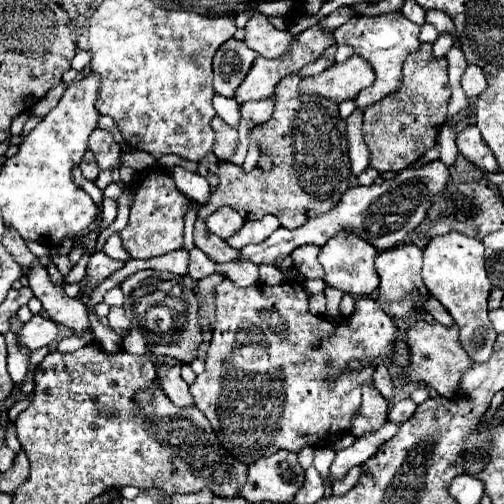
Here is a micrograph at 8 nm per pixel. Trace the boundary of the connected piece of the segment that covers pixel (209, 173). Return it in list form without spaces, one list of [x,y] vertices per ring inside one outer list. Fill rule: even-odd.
[[[211,152],[203,160],[199,160],[199,168],[197,168],[197,174],[209,182],[211,192],[215,192],[215,186],[217,186],[217,162],[219,162],[217,156],[213,156]]]

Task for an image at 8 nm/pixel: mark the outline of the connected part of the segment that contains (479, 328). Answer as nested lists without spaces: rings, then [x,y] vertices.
[[[449,232],[447,236],[431,238],[429,246],[423,250],[423,280],[431,296],[435,296],[445,310],[451,314],[459,326],[459,342],[463,350],[475,364],[487,362],[493,350],[497,332],[487,318],[487,298],[491,292],[491,282],[485,272],[483,244],[475,238],[467,238],[459,232]]]

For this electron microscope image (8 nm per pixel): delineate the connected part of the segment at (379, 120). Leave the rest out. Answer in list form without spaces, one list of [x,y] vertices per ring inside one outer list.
[[[421,44],[419,50],[415,50],[415,52],[405,60],[405,64],[403,64],[403,82],[401,82],[401,88],[399,88],[397,92],[385,96],[383,100],[375,102],[373,106],[369,106],[369,108],[365,110],[365,120],[363,120],[363,138],[365,138],[365,144],[367,144],[369,152],[371,152],[371,164],[369,164],[369,166],[375,168],[379,174],[389,172],[389,170],[403,170],[403,168],[411,166],[413,162],[417,162],[425,152],[429,152],[429,150],[435,146],[435,140],[437,140],[439,128],[441,128],[443,122],[447,120],[447,104],[449,104],[449,98],[451,98],[451,86],[449,86],[449,80],[447,80],[447,58],[435,58],[431,46],[433,46],[433,44]]]

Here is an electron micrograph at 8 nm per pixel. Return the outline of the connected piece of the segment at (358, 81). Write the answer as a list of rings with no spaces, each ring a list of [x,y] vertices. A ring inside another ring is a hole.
[[[353,54],[343,64],[333,64],[317,76],[303,78],[299,90],[317,92],[319,96],[327,96],[335,104],[341,104],[343,100],[355,100],[363,88],[373,84],[373,80],[375,72],[371,64],[365,58]]]

